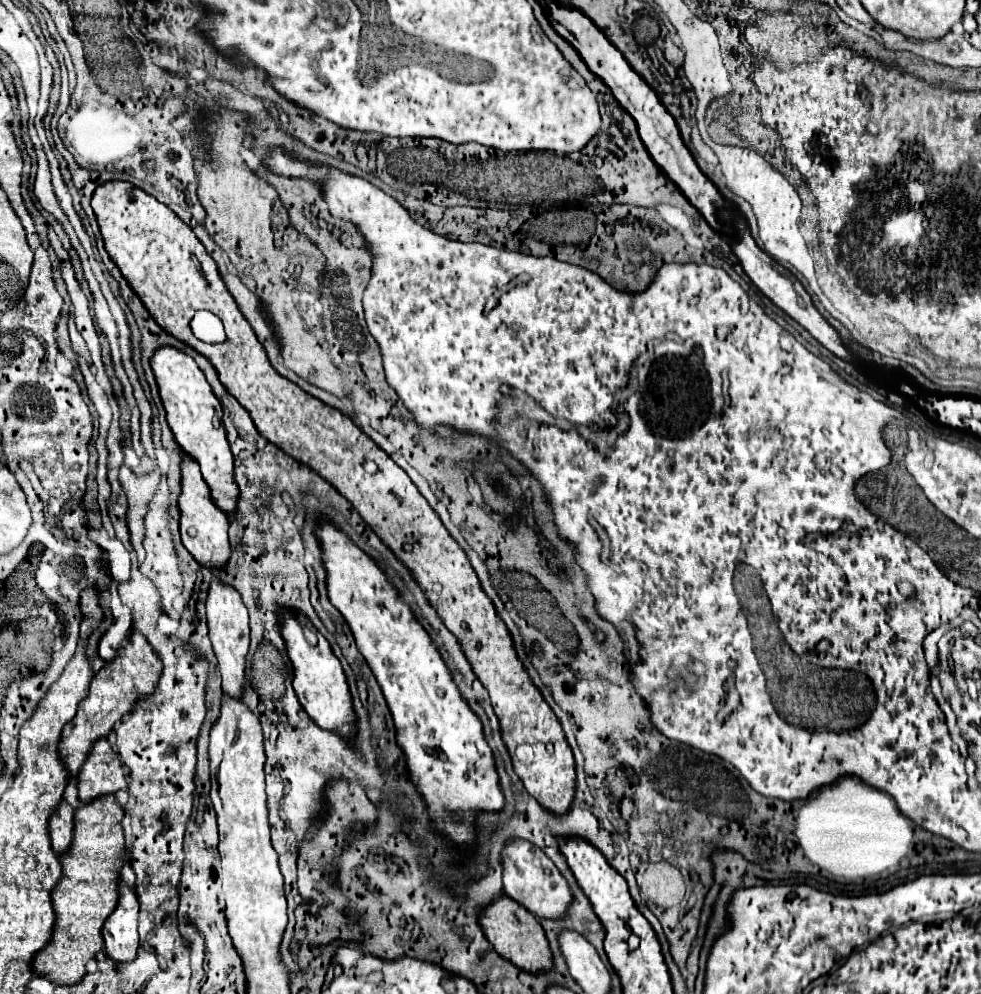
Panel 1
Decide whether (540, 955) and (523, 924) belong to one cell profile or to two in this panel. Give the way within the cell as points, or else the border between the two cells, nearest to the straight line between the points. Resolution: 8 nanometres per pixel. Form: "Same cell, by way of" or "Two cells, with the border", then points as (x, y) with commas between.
Same cell, by way of (531, 941)

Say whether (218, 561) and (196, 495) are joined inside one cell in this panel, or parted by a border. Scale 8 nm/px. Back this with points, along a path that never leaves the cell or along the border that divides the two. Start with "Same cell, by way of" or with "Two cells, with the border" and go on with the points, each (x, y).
Same cell, by way of (218, 556)

